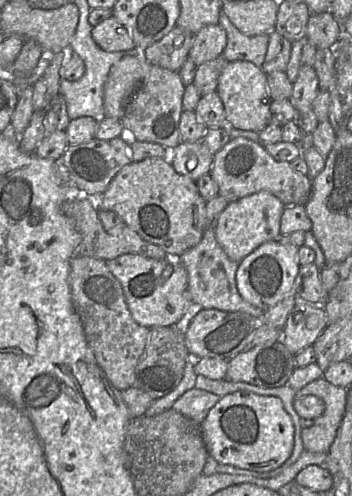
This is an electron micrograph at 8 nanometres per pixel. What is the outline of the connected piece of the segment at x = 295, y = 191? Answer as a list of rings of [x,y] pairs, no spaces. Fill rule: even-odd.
[[[245,137],[231,138],[214,154],[211,175],[218,185],[219,195],[233,202],[260,191],[268,191],[287,206],[304,205],[312,195],[312,179],[290,165],[290,162],[275,160],[259,141]]]

